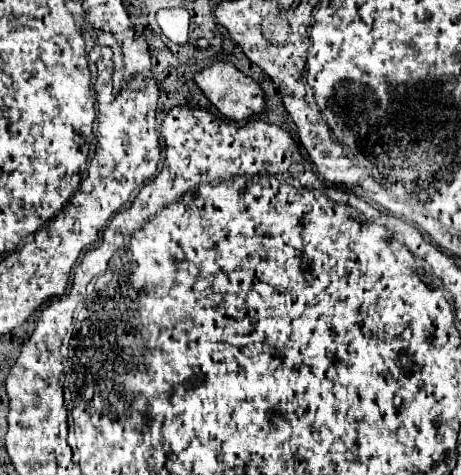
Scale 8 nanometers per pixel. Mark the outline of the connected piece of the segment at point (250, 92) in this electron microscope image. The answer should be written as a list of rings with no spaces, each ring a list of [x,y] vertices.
[[[213,60],[207,68],[203,68],[201,72],[197,72],[193,76],[195,84],[203,90],[203,94],[209,98],[209,102],[229,120],[251,120],[253,116],[259,116],[263,114],[263,90],[261,86],[245,76],[241,70],[237,70],[231,62],[223,62],[223,60]]]

